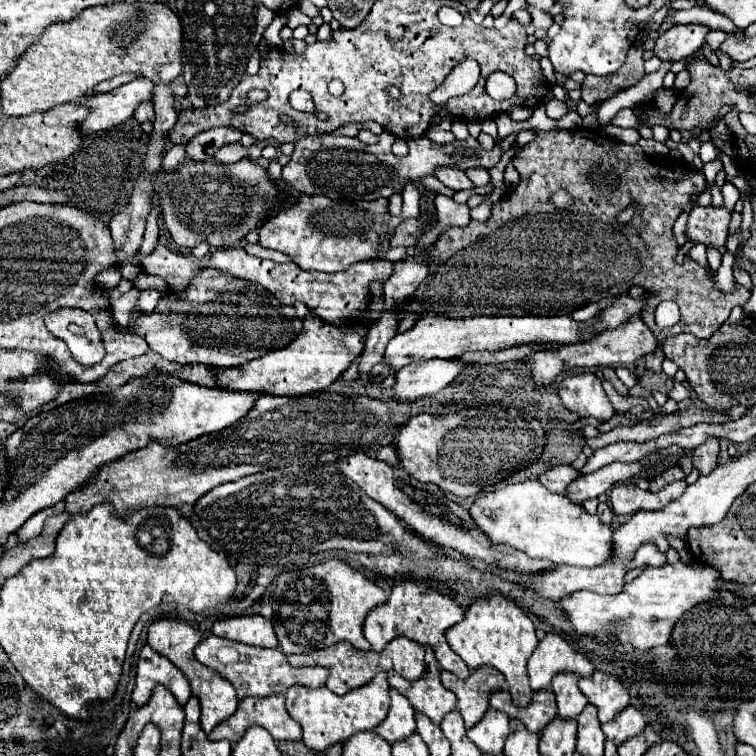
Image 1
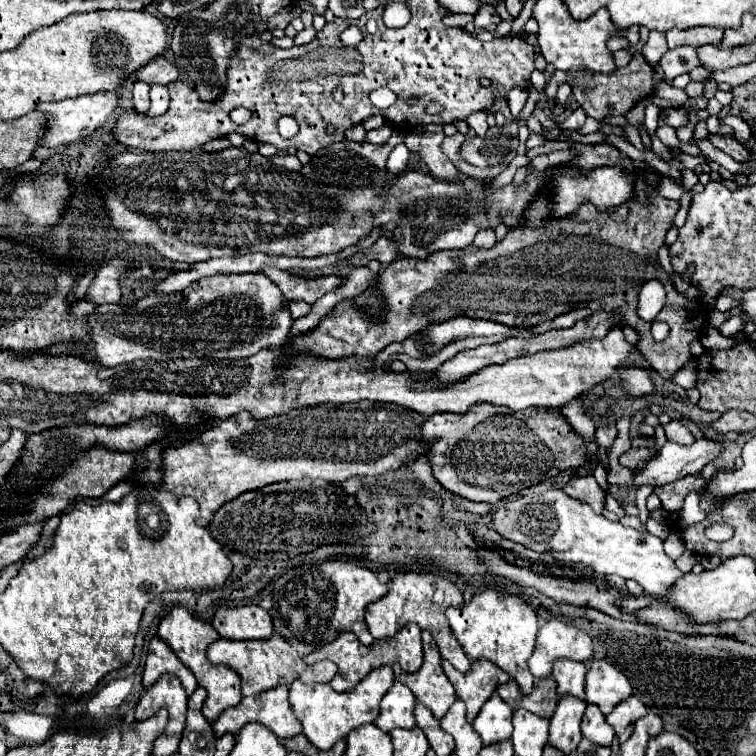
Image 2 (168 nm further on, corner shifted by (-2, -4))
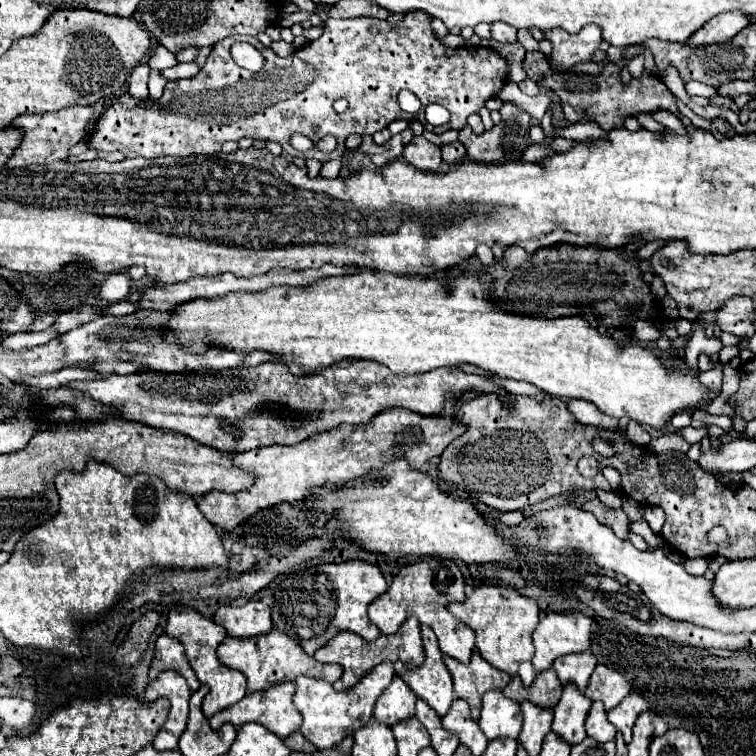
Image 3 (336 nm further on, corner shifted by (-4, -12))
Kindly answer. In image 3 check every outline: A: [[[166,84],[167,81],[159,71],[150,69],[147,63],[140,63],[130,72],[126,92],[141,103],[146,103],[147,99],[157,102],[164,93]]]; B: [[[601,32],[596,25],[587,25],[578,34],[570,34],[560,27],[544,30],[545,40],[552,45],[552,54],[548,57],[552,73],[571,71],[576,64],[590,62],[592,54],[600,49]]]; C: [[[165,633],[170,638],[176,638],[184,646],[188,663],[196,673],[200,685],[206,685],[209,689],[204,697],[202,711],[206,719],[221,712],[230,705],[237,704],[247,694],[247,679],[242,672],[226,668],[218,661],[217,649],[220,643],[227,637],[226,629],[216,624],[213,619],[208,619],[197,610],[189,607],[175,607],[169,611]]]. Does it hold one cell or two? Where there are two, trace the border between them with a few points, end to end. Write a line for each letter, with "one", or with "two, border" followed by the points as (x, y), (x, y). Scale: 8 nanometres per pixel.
A: two, border (151, 69), (147, 82), (149, 98)
B: one
C: one

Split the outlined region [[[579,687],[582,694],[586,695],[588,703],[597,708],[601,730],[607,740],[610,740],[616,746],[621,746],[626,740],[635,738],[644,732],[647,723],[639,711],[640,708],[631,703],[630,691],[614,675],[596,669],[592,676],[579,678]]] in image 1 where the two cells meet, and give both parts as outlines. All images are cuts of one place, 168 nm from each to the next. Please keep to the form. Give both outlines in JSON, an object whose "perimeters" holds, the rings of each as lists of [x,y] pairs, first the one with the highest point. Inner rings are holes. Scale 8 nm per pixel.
{"perimeters":[[[[597,669],[590,677],[579,678],[579,687],[588,703],[597,708],[601,723],[611,722],[622,709],[632,704],[630,691],[625,684],[614,675]]],[[[631,704],[622,709],[611,722],[601,723],[605,738],[616,746],[621,746],[626,740],[642,734],[647,723],[639,710],[638,706]]]]}

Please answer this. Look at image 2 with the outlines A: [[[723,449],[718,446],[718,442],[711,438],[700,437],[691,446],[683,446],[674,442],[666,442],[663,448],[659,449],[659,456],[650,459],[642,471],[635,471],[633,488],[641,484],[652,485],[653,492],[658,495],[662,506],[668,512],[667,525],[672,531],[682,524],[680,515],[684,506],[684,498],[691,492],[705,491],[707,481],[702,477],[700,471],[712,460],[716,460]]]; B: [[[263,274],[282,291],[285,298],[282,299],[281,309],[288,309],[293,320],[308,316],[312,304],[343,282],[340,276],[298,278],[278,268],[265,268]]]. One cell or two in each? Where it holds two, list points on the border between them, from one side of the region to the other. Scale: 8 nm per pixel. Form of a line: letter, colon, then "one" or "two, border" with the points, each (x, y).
A: two, border (699, 473), (686, 474), (673, 481), (654, 487)
B: two, border (285, 298), (301, 299), (311, 304)

